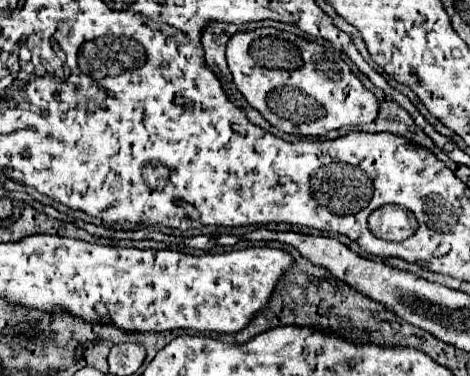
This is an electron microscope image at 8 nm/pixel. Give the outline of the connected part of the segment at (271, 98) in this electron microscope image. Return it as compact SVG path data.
M263 27L257 31L235 33L227 43L227 65L233 75L233 83L241 91L245 101L283 133L319 137L331 129L371 123L379 111L375 95L363 87L363 83L351 73L351 69L339 55L331 53L319 43L307 41L303 37L299 39L297 35L287 31Z

